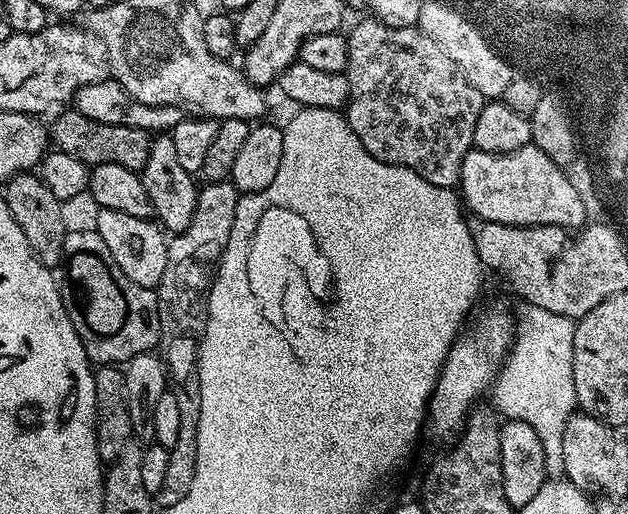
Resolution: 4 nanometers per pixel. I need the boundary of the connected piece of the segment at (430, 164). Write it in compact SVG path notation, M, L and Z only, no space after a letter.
M367 16L364 22L359 22L352 28L351 34L346 35L347 39L347 84L349 86L349 96L347 97L347 105L345 107L345 117L347 123L351 125L351 131L357 136L357 140L361 140L361 144L369 153L377 160L388 162L391 166L404 166L413 172L417 172L425 180L429 180L429 184L434 186L445 186L455 188L459 186L459 177L461 176L461 164L465 160L465 156L471 151L475 145L473 140L473 116L471 116L471 102L469 102L469 90L465 84L469 84L469 80L463 75L459 65L444 52L440 46L433 40L429 40L429 36L425 36L423 31L415 26L409 27L387 27L374 16Z

